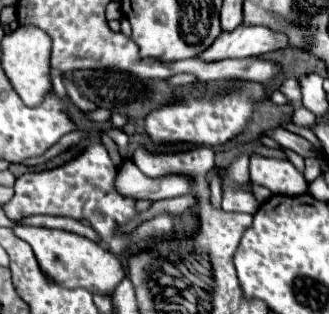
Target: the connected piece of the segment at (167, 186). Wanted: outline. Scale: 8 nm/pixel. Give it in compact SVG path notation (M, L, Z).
M124 162L118 168L118 180L114 184L122 196L134 196L134 200L164 200L176 198L190 192L190 180L184 176L166 176L166 178L148 178L144 176L134 162Z

